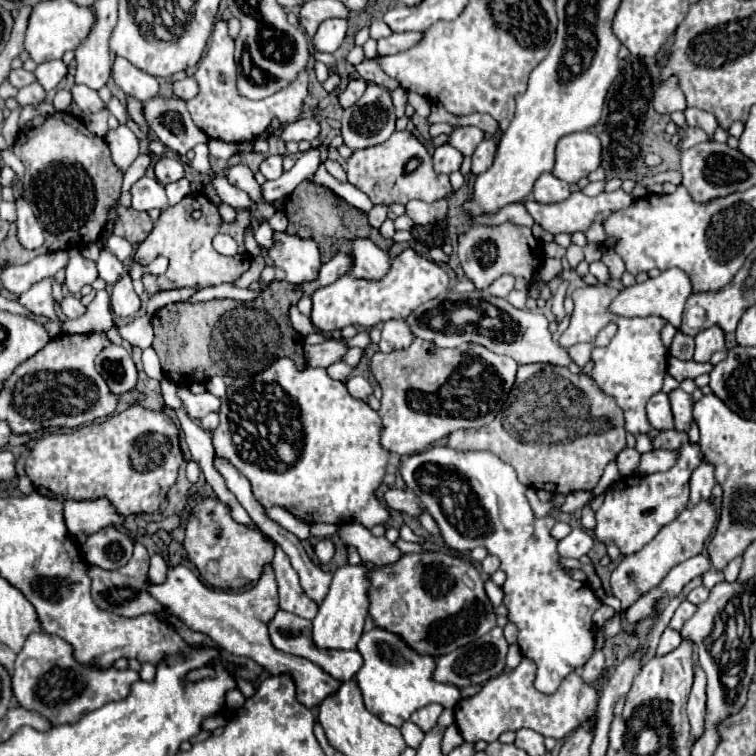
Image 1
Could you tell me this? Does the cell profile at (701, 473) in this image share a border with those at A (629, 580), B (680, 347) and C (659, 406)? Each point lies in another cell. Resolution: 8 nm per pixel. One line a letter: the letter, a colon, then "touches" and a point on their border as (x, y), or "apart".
A: touches (698, 503)
B: apart
C: apart

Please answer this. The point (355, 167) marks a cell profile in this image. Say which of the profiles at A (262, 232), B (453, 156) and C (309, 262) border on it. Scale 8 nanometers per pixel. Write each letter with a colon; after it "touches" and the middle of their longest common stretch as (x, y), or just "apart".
A: apart
B: touches (432, 165)
C: apart

